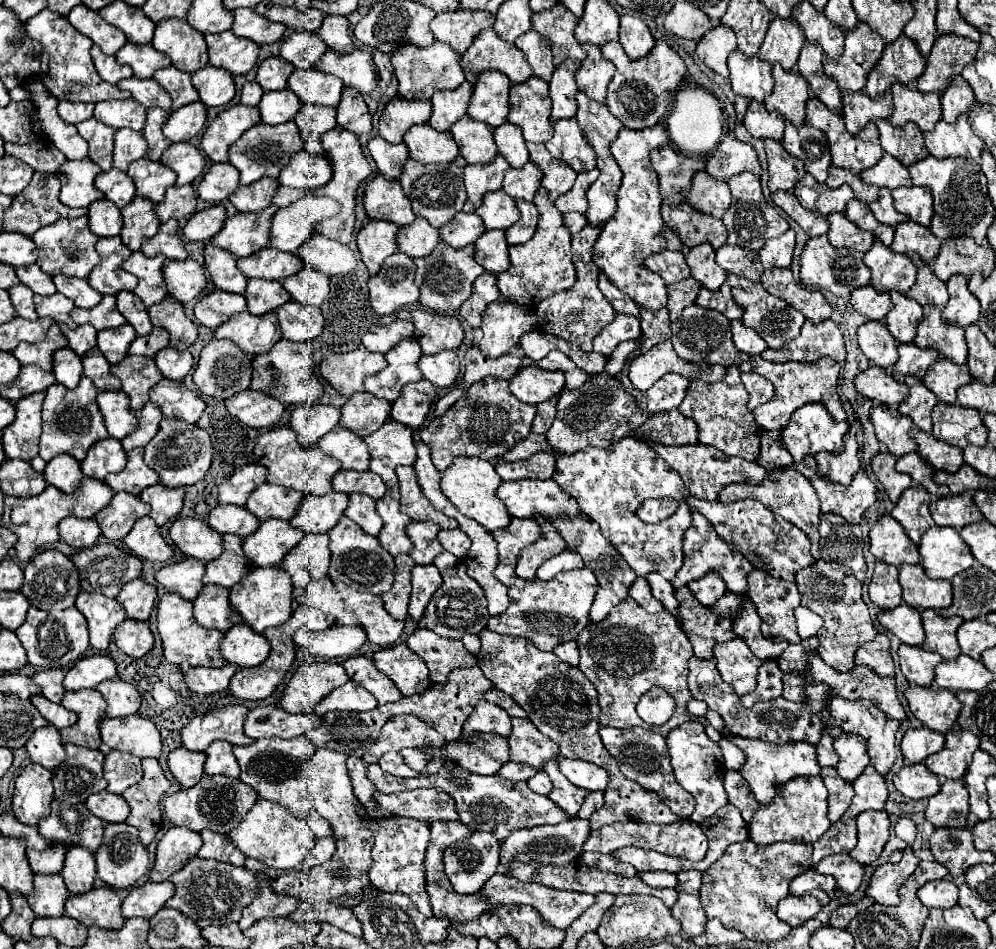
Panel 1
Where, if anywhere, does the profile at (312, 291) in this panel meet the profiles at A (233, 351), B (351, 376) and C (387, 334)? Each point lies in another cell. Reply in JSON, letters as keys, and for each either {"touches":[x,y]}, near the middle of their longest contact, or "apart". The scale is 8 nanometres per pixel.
{"A":"apart","B":"apart","C":"apart"}

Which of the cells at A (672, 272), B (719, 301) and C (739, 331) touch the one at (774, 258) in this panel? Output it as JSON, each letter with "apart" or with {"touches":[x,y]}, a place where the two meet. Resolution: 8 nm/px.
{"A":"apart","B":"apart","C":"apart"}

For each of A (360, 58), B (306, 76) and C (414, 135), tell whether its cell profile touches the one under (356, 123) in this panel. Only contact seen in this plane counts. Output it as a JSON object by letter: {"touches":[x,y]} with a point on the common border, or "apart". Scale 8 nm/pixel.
{"A":{"touches":[354,89]},"B":{"touches":[340,96]},"C":"apart"}

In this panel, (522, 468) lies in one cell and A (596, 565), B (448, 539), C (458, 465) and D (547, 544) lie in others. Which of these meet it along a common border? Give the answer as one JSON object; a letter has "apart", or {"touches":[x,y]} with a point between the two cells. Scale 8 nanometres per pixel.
{"A":{"touches":[526,478]},"B":"apart","C":{"touches":[496,472]},"D":"apart"}

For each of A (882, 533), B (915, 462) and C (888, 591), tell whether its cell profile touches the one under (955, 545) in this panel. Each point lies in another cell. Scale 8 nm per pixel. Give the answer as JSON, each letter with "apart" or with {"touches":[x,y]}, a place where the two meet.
{"A":{"touches":[919,552]},"B":"apart","C":"apart"}

